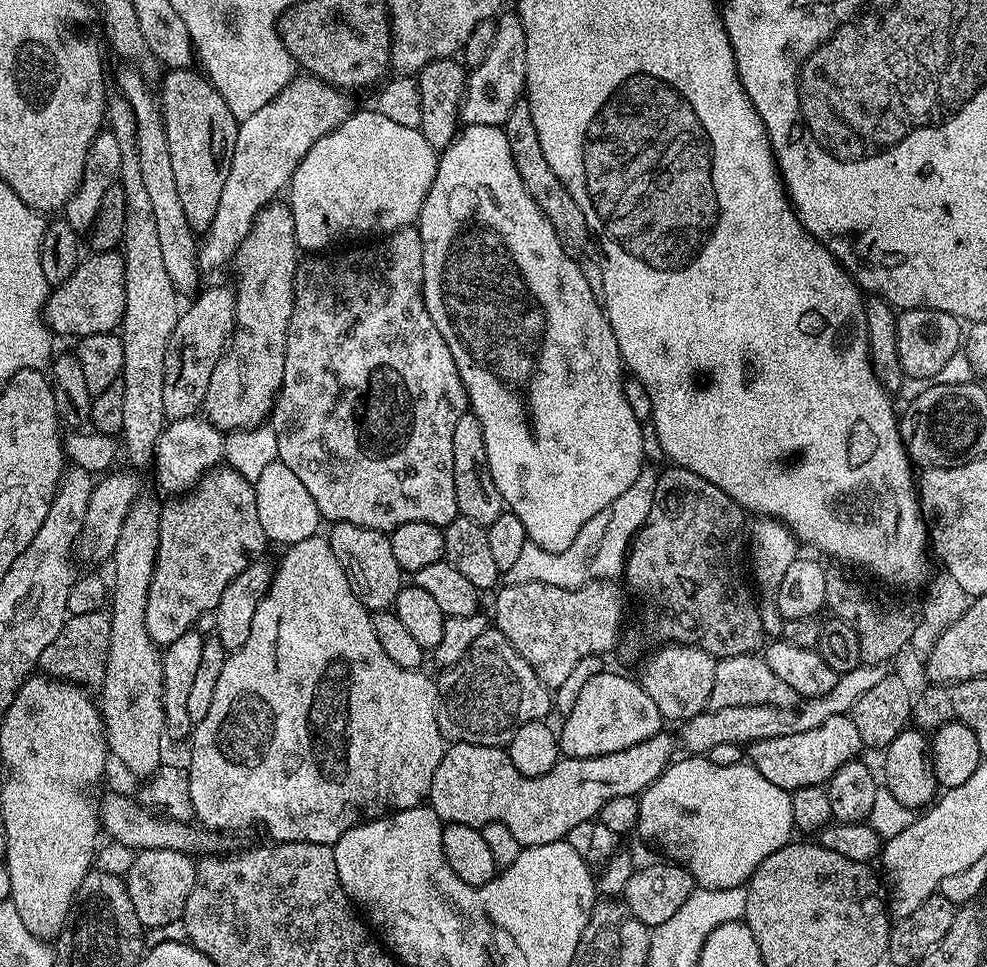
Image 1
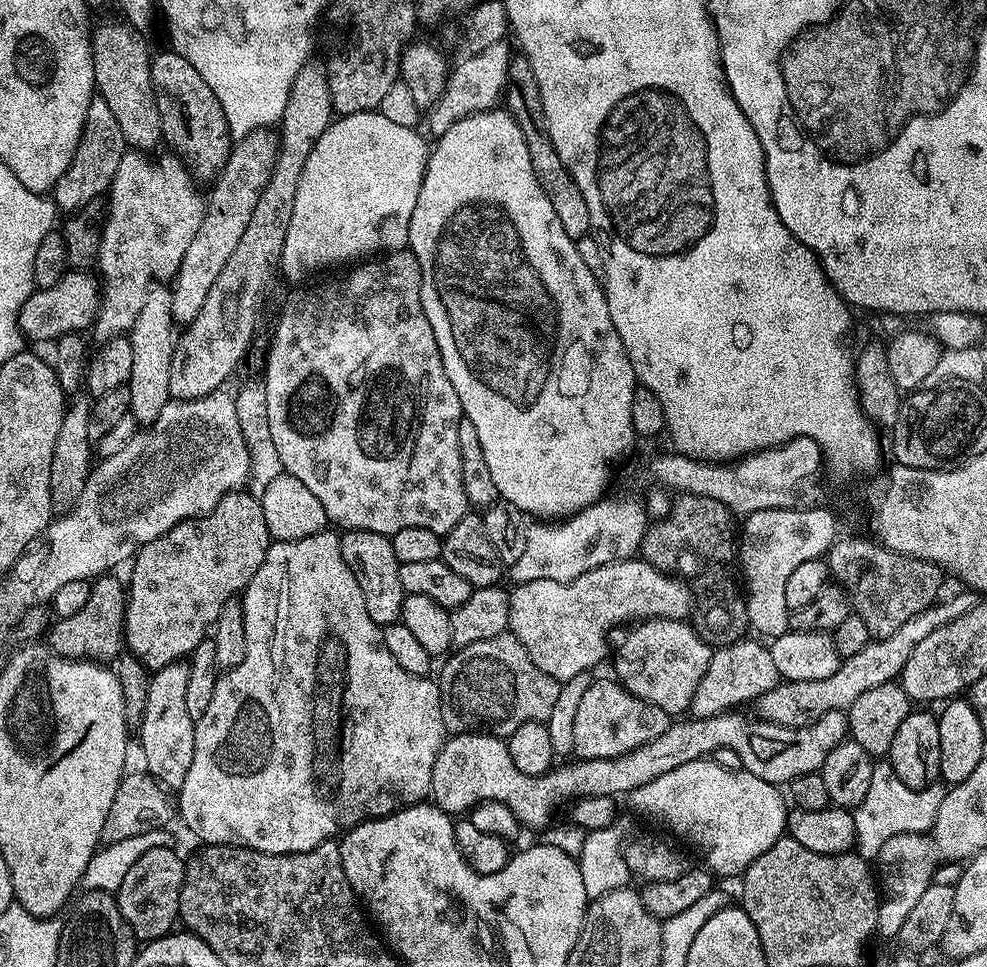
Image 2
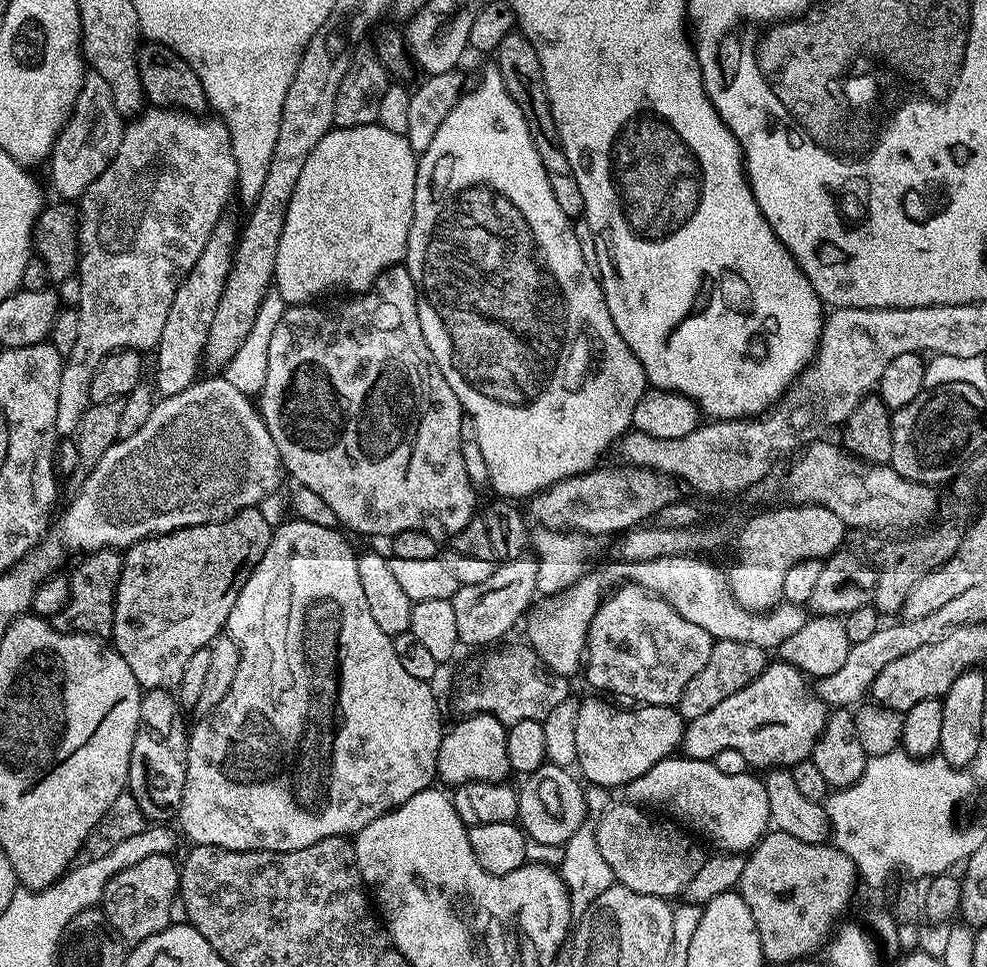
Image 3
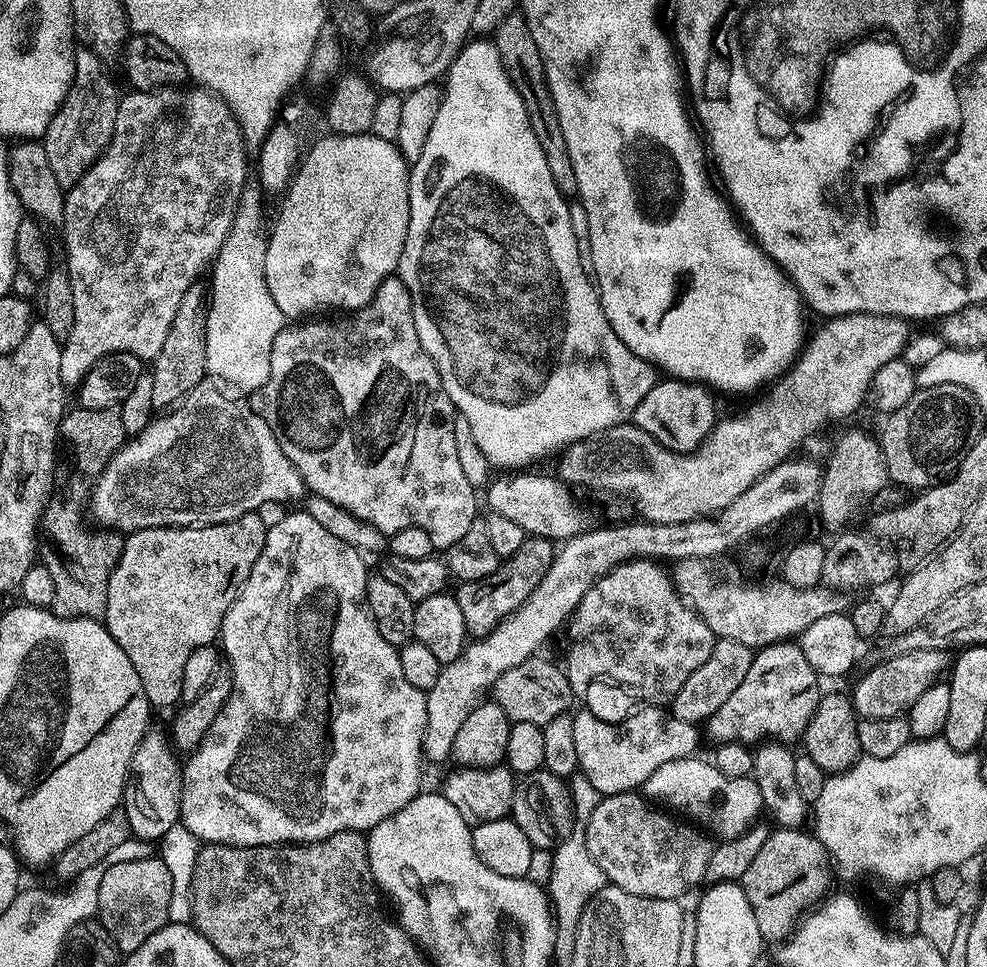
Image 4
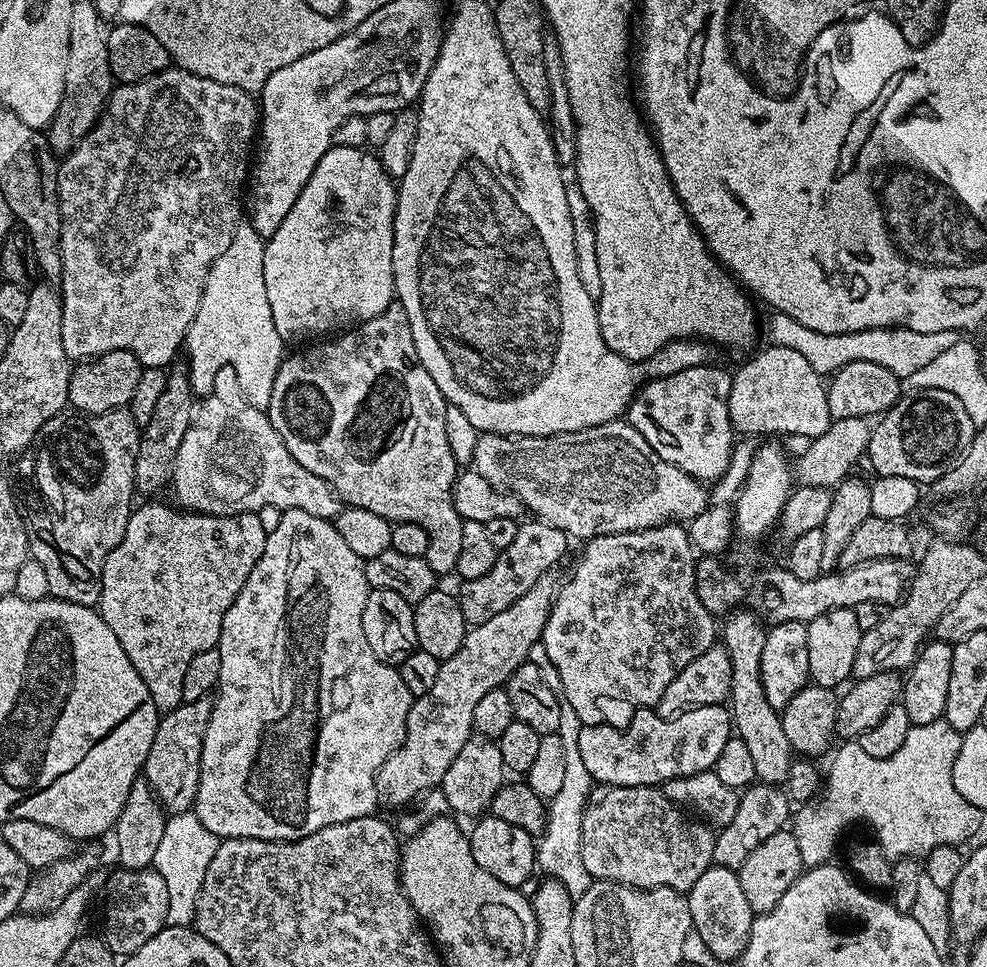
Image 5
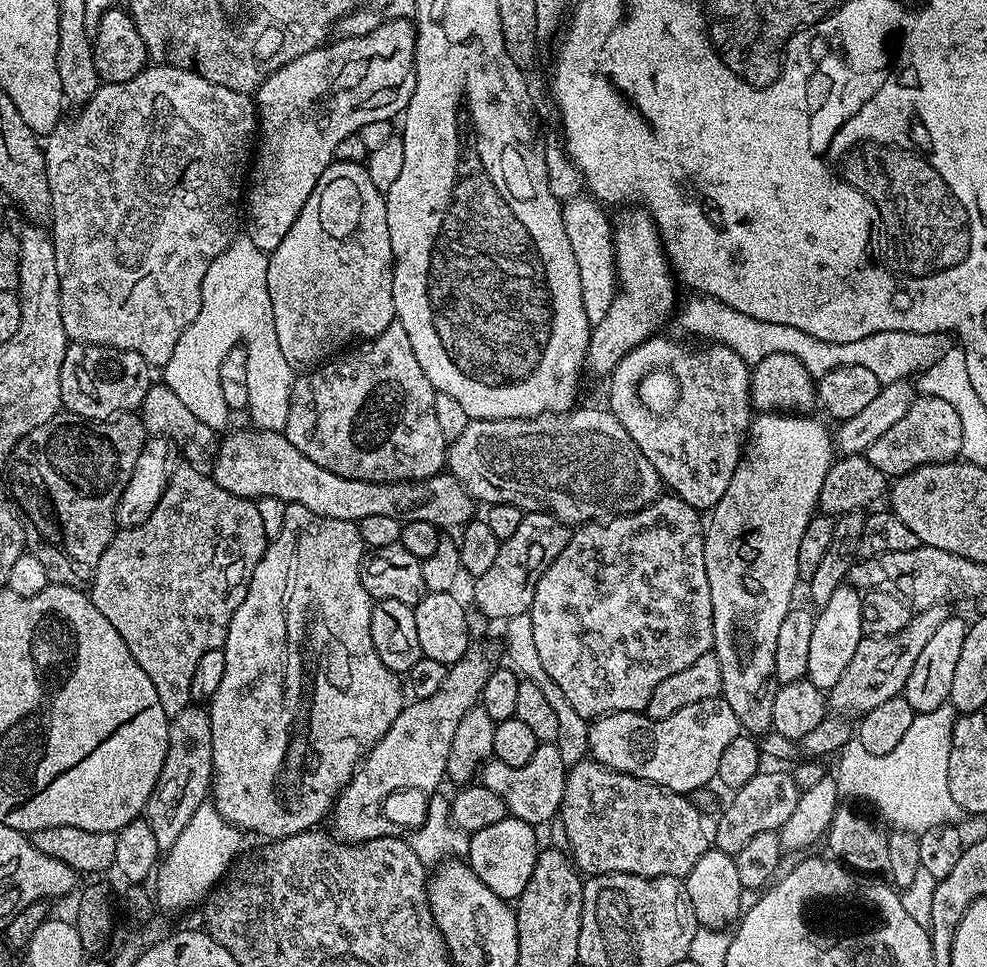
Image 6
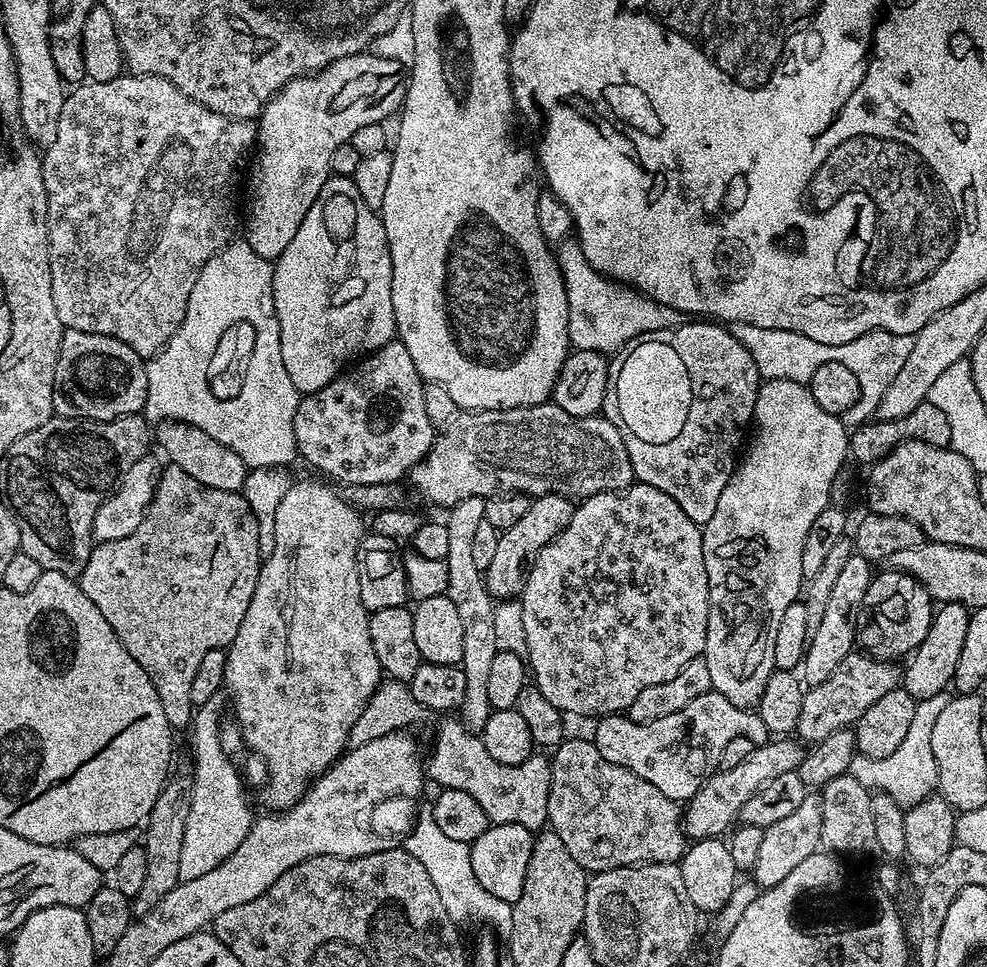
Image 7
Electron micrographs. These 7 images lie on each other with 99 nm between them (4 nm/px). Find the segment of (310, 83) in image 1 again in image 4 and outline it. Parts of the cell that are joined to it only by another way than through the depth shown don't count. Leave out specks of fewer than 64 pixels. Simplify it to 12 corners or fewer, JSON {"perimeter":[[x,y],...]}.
{"perimeter":[[194,286],[158,350],[150,402],[167,413],[208,372],[205,315]]}

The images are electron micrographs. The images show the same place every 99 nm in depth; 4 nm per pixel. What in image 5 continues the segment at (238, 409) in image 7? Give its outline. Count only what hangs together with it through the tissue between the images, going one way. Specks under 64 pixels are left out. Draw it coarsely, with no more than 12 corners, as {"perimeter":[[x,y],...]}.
{"perimeter":[[241,222],[186,337],[197,397],[229,364],[270,406],[286,342],[274,330],[265,237]]}

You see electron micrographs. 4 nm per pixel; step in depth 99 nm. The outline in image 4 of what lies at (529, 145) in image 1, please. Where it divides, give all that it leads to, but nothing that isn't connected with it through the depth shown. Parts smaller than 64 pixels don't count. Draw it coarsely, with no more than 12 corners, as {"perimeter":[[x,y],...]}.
{"perimeter":[[512,12],[494,43],[530,114],[558,190],[574,166],[546,66],[526,16]]}

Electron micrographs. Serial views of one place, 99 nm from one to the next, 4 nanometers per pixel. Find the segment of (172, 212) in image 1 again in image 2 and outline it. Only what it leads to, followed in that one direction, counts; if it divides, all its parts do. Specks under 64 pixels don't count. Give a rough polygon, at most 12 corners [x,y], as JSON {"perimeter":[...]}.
{"perimeter":[[123,18],[92,30],[94,78],[129,149],[162,144],[153,49]]}

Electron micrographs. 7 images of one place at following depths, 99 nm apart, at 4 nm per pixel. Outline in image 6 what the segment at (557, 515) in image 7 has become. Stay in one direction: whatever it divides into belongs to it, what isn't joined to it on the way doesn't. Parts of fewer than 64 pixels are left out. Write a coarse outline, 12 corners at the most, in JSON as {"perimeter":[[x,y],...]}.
{"perimeter":[[525,512],[471,581],[489,622],[527,613],[569,525]]}

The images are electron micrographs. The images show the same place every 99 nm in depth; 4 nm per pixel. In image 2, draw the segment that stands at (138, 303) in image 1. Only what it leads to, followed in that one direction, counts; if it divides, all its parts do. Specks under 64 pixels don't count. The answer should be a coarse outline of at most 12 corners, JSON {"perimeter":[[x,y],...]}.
{"perimeter":[[153,286],[127,333],[130,415],[158,418],[176,349],[171,287]]}

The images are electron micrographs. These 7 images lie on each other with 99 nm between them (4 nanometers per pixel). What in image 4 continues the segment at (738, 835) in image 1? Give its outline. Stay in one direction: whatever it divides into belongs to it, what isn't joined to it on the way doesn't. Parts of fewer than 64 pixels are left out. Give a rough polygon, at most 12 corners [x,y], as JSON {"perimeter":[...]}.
{"perimeter":[[666,762],[643,795],[732,840],[761,819],[755,780]]}

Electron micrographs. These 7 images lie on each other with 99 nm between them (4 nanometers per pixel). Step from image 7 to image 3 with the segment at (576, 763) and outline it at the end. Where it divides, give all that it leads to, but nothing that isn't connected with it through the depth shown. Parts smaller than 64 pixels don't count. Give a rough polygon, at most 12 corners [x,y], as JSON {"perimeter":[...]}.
{"perimeter":[[635,804],[597,822],[615,883],[638,894],[687,893],[706,859]]}

